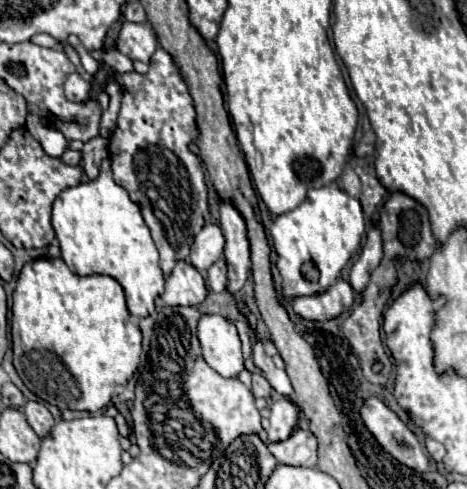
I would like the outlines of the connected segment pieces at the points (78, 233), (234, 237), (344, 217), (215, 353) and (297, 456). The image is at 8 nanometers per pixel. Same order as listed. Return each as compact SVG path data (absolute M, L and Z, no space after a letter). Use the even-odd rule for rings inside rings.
M104 160L100 166L100 176L90 182L80 182L78 186L66 188L52 204L52 228L60 242L62 260L68 268L80 276L90 274L108 274L120 282L126 292L126 304L130 314L142 318L154 310L154 300L164 292L164 274L158 266L158 250L152 244L148 226L140 216L140 208L130 200L128 192L112 180L110 164Z
M222 202L220 206L220 226L226 238L224 258L228 264L228 292L236 294L244 288L250 274L250 250L246 238L244 218L232 204Z
M336 184L310 188L306 200L298 208L276 216L270 234L272 234L274 248L278 252L276 266L284 280L284 288L282 288L284 296L296 298L306 294L318 294L338 280L342 268L348 264L352 254L360 248L360 240L364 234L362 206L356 198L346 194ZM308 260L312 260L320 272L320 278L316 282L306 280L300 272L302 264Z
M204 314L198 322L198 340L204 360L224 378L236 378L244 370L244 356L234 324L224 316Z
M294 430L288 440L270 442L268 450L280 464L316 466L316 436L308 430Z

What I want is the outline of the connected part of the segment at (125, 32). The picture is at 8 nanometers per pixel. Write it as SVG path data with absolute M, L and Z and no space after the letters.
M124 22L120 30L120 38L116 40L116 46L122 54L126 54L130 60L148 62L154 50L158 48L156 34L148 22L144 24L132 24Z

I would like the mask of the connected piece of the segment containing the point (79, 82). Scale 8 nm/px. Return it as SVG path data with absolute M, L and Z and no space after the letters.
M72 72L72 74L68 74L68 78L64 82L64 90L66 90L68 100L82 102L90 94L90 82L86 82L78 72Z

